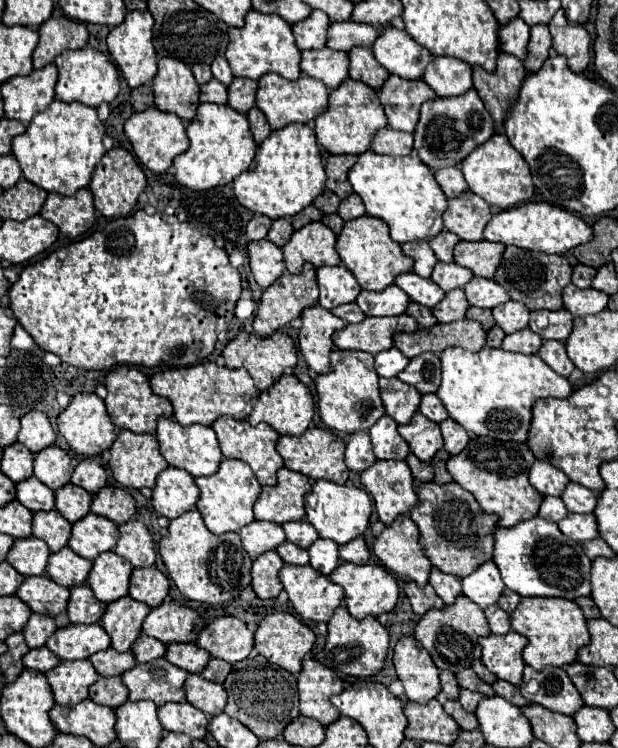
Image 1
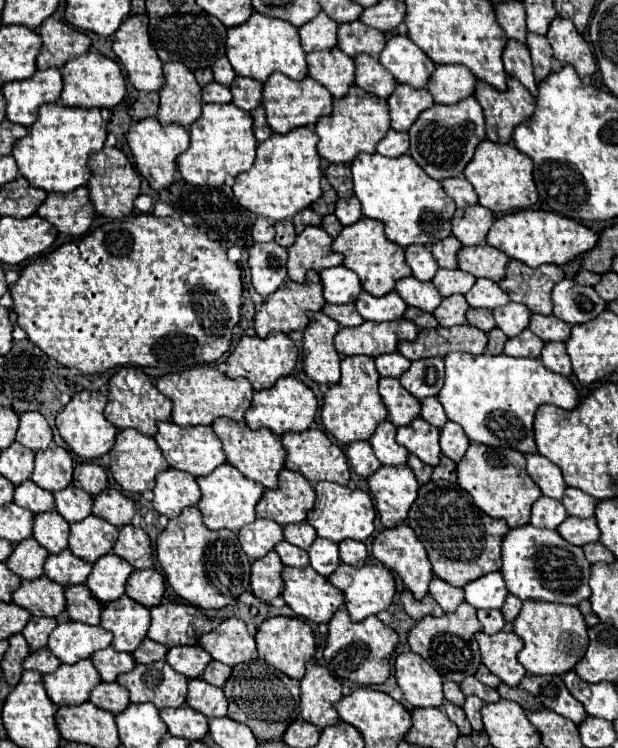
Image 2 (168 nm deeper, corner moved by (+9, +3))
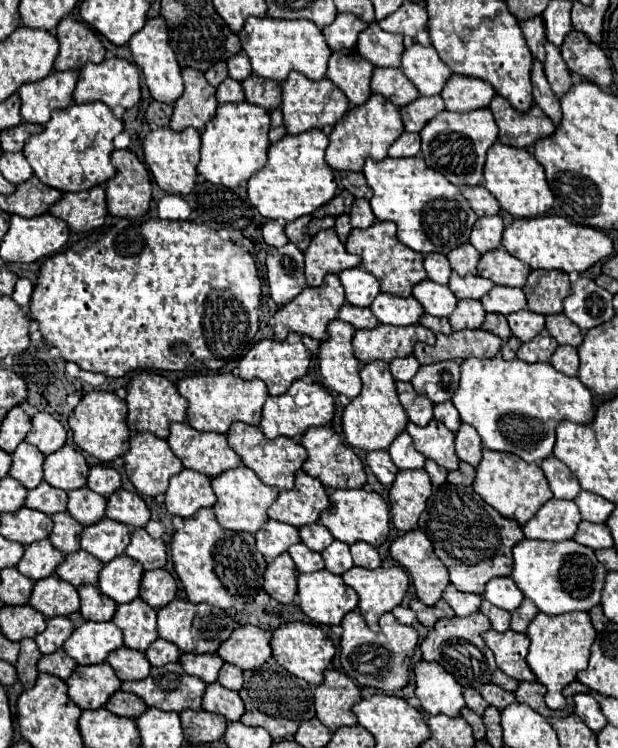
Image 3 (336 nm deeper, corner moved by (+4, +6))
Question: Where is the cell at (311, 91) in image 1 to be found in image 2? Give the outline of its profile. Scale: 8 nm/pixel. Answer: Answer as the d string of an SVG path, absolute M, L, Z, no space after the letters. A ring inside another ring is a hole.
M272 73L262 89L262 105L266 109L266 121L276 133L288 133L294 127L314 125L322 115L332 111L332 95L324 85L306 77L302 81L292 81L282 73Z

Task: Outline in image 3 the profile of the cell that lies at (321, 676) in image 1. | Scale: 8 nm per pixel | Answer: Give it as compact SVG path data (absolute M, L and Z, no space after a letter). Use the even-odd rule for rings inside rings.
M337 670L325 672L325 682L315 690L315 712L331 732L343 726L357 726L353 704L361 700L359 686Z

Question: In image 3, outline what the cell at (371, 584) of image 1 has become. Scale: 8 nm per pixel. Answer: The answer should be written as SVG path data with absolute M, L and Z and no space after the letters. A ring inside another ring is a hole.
M353 566L343 574L343 582L351 586L359 594L359 612L367 620L369 628L373 632L379 632L379 618L387 612L391 612L395 606L401 604L403 596L409 590L409 576L403 568L399 566L389 566L389 568L377 568L377 570L367 570L367 568L357 568Z

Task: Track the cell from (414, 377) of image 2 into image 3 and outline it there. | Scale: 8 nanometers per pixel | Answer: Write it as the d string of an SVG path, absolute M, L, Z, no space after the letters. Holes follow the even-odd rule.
M445 360L433 366L421 366L421 370L413 378L413 388L417 394L431 398L435 404L451 400L453 392L459 386L459 362Z

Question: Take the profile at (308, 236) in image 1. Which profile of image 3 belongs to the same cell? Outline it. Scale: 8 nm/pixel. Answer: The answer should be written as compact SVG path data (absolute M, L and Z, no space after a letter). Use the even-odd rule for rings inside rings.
M321 230L311 240L305 252L305 276L309 286L321 286L325 274L339 274L347 268L357 268L361 256L349 254L339 242L335 230Z

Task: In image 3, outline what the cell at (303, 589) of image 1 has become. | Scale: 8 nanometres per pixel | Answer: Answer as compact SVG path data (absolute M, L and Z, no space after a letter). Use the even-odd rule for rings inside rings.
M319 570L319 572L309 572L309 574L299 574L299 606L301 610L317 624L341 624L343 616L347 612L353 612L357 608L357 592L349 588L341 576L331 574L329 570Z

